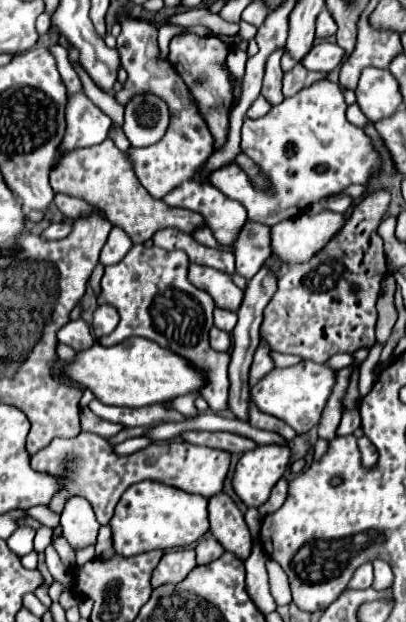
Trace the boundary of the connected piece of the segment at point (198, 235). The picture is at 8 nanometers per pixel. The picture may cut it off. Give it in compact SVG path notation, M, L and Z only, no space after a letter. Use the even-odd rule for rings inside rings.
M199 227L195 233L191 233L199 243L205 243L205 245L211 245L211 247L221 247L215 239L213 239L213 235L211 235L211 231L207 229L207 227Z

